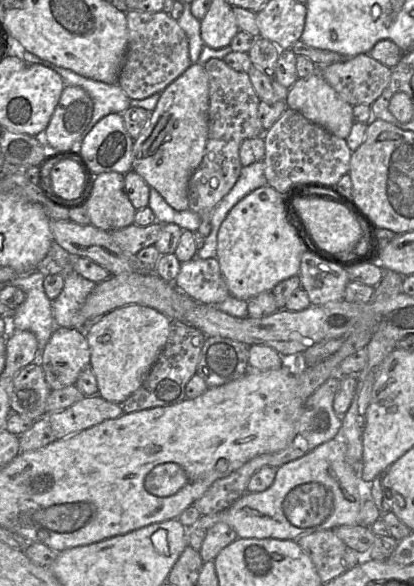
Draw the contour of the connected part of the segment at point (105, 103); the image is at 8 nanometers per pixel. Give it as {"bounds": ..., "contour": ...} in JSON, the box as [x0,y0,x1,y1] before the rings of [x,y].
{"bounds":[23,51,131,136],"contour":[[[28,51],[24,52],[23,59],[54,70],[62,77],[66,85],[79,86],[88,93],[93,102],[93,113],[88,125],[83,131],[83,136],[85,136],[102,117],[111,113],[122,114],[130,107],[131,98],[126,95],[118,83],[107,84],[81,76],[69,69],[43,60]]]}

